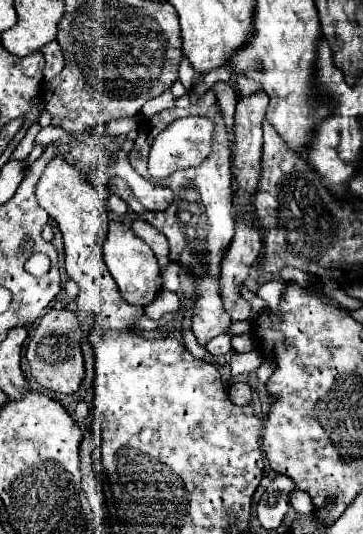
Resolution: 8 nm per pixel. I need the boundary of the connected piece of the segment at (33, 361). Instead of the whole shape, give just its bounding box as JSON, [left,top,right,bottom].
[27,309,85,395]

